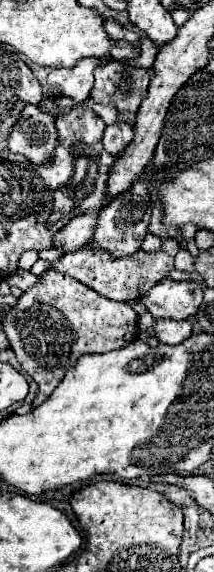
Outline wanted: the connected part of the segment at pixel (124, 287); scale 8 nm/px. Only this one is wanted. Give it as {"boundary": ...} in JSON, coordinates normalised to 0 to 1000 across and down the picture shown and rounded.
{"boundary":[[[762,418],[743,439],[631,439],[612,442],[612,449],[509,449],[500,435],[435,435],[425,428],[397,428],[388,435],[360,435],[350,442],[304,442],[276,456],[257,456],[238,463],[248,474],[266,477],[304,477],[341,488],[360,488],[369,495],[425,502],[435,509],[453,509],[463,516],[528,523],[528,526],[621,526],[621,523],[659,523],[734,491],[771,488],[780,474],[808,470],[808,449],[827,446],[827,439],[846,435],[827,418]]]}

